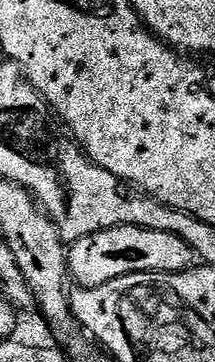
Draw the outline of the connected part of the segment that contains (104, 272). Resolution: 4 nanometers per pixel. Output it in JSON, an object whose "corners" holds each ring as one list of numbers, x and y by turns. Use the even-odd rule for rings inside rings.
{"corners":[[114,227,93,233,89,237,81,237,76,243,70,244,67,253,67,265,71,268,72,280,80,287,96,287,105,285,117,277,125,277,129,273,142,271,186,271,187,268,196,266,197,256,193,248,181,237,173,233,161,233,157,229,144,227]]}

